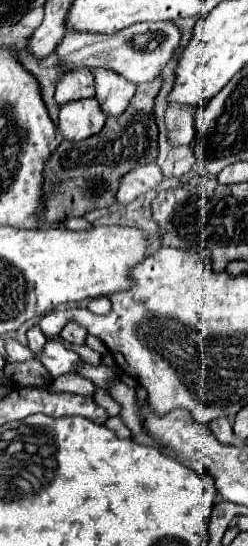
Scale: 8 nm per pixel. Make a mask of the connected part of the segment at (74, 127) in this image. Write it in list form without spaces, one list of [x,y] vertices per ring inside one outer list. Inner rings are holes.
[[[96,97],[78,99],[62,105],[58,129],[64,139],[82,141],[90,135],[96,135],[106,123],[106,115],[100,109]]]

